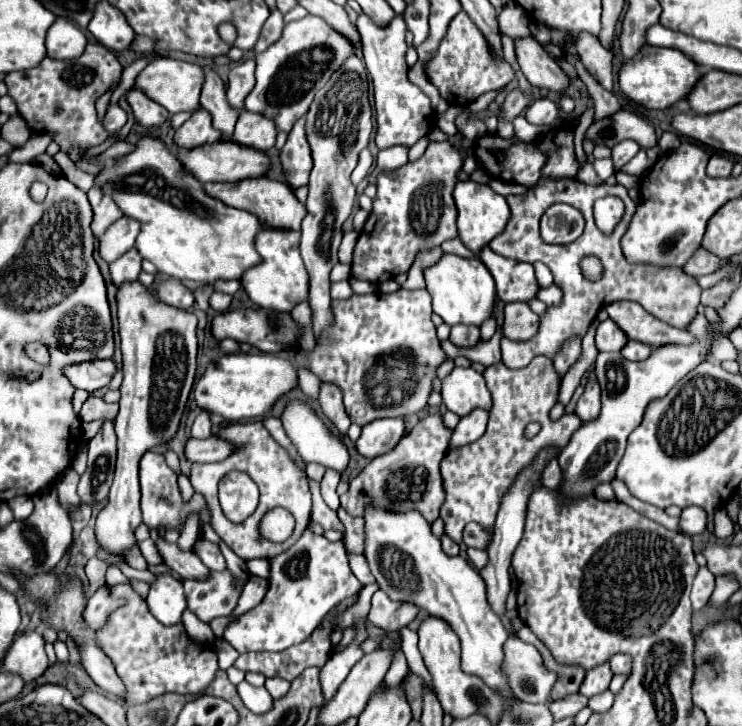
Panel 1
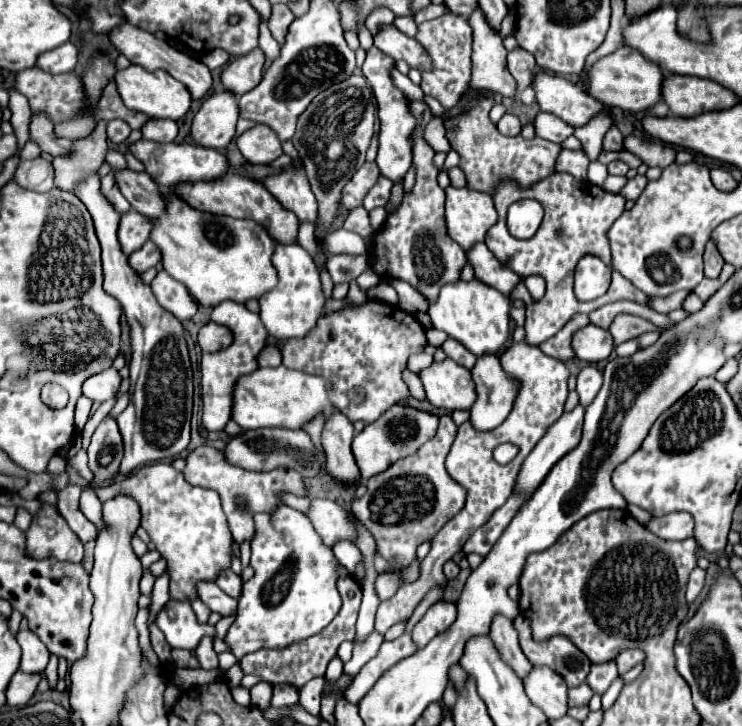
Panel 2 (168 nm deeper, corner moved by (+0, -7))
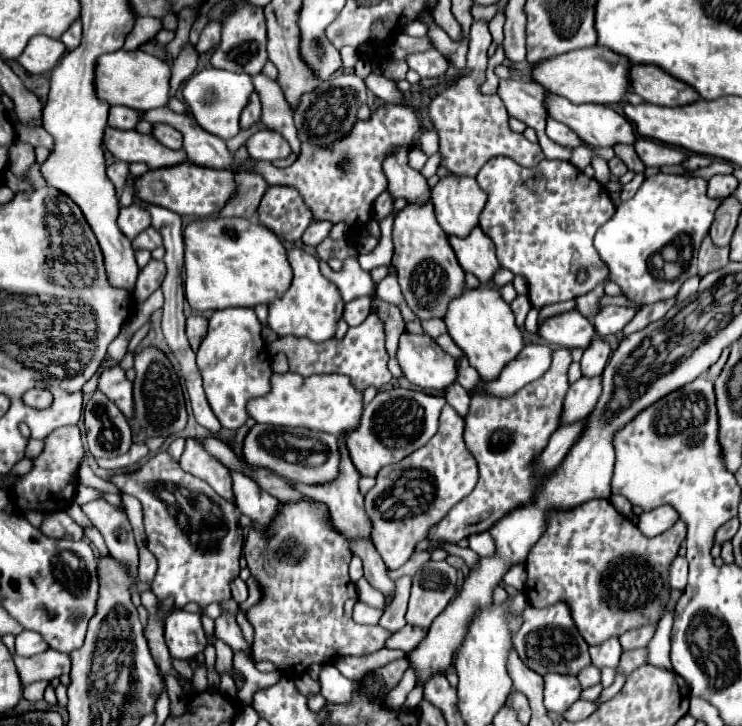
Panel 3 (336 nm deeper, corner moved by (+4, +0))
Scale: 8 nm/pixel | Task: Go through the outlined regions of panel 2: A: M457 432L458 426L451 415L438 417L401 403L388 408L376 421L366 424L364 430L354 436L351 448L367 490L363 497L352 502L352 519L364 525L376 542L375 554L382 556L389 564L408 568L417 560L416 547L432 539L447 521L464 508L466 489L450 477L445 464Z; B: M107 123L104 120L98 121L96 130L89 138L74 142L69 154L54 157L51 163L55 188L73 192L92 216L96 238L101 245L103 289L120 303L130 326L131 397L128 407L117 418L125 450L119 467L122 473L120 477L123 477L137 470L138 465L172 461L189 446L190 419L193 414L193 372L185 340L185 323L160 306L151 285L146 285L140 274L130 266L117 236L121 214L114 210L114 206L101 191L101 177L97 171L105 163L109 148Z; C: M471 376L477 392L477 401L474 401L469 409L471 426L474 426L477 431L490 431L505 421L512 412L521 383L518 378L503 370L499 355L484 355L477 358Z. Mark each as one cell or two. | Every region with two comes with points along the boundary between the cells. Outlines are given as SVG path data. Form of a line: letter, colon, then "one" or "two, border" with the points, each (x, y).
A: two, border (439, 417), (433, 436), (415, 452), (400, 458), (365, 480)
B: two, border (96, 172), (93, 171), (81, 180), (73, 191)
C: one

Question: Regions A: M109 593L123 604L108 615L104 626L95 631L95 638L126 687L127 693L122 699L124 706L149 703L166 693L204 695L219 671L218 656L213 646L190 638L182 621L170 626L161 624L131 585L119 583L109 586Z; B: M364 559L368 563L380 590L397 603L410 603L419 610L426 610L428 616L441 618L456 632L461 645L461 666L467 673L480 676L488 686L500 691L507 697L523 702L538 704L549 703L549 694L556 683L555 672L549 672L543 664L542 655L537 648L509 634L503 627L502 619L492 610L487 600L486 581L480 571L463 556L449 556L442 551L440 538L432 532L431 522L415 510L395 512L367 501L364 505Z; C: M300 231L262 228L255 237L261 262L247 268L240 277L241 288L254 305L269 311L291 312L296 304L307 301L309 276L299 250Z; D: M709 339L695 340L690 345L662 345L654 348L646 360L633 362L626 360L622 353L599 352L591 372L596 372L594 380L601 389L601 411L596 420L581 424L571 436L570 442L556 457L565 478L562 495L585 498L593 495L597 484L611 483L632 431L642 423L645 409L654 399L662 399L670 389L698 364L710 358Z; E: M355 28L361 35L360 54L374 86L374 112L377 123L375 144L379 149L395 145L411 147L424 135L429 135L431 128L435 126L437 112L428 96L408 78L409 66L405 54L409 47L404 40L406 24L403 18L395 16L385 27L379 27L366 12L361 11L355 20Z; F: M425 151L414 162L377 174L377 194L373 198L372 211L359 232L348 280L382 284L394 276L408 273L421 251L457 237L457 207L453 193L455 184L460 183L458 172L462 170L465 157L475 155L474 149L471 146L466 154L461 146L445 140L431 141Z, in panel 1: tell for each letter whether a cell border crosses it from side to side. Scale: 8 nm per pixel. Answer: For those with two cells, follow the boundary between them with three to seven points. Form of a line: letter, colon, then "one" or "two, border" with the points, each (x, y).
A: one
B: two, border (509, 634), (502, 644), (502, 659), (498, 667), (506, 679), (508, 689), (514, 697)
C: one
D: one
E: one
F: one

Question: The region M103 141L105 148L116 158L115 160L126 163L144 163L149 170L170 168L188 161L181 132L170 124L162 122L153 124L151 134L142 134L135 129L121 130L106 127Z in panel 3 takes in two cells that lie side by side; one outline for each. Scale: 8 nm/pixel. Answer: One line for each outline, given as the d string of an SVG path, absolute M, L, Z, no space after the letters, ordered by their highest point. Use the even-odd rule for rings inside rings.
M155 122L151 129L151 136L167 148L179 150L184 146L183 135L180 131L170 126L170 124Z
M106 127L105 148L121 162L144 163L149 170L170 168L188 161L184 146L179 150L167 148L151 134L137 130L121 130Z

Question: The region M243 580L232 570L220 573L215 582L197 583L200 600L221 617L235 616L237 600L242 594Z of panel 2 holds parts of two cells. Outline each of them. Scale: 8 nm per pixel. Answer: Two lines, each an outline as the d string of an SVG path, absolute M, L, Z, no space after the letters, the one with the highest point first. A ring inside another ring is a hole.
M232 570L223 571L220 573L216 585L226 593L229 597L238 600L242 594L243 580L240 575Z
M216 582L197 583L200 600L207 605L212 612L217 612L221 617L235 616L237 612L237 600L229 597L216 585Z

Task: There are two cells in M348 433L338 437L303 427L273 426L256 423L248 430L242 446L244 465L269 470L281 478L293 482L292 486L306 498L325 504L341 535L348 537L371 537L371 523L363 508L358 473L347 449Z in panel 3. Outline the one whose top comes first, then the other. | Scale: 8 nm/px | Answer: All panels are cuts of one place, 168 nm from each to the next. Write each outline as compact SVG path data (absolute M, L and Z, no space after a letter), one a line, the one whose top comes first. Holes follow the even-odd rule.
M256 423L248 430L242 446L244 465L269 470L290 482L319 484L338 477L337 437L303 427Z
M348 433L339 434L337 437L337 444L339 450L339 464L338 477L334 480L321 482L319 484L303 484L294 482L292 486L305 494L306 498L314 499L325 504L329 509L334 524L341 535L348 537L371 537L371 523L369 516L366 515L365 508L363 508L363 494L360 492L359 480L361 475L358 473L350 459L347 449Z

